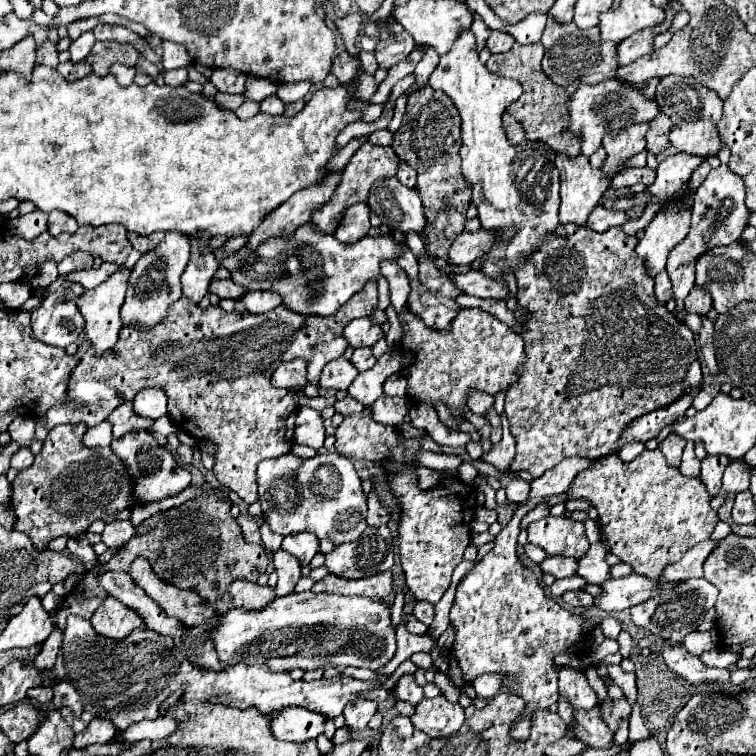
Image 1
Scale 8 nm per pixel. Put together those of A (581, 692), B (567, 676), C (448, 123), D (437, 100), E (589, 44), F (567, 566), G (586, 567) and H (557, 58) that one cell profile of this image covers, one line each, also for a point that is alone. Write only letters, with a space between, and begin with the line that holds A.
A B
C D
E H
F
G

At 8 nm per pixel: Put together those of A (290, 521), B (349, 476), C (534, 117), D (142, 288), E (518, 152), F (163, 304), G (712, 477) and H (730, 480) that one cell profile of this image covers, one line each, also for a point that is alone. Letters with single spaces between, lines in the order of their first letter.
A B
C
D F
E
G
H

